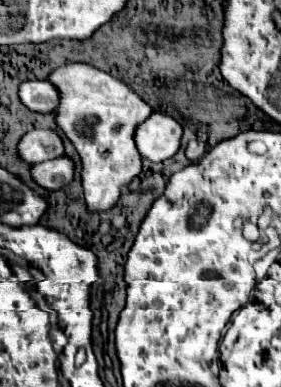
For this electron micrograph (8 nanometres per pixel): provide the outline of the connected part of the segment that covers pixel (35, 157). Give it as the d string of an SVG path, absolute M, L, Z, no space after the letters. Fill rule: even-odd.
M35 129L21 137L17 143L17 157L29 165L57 159L63 155L63 143L57 131Z

